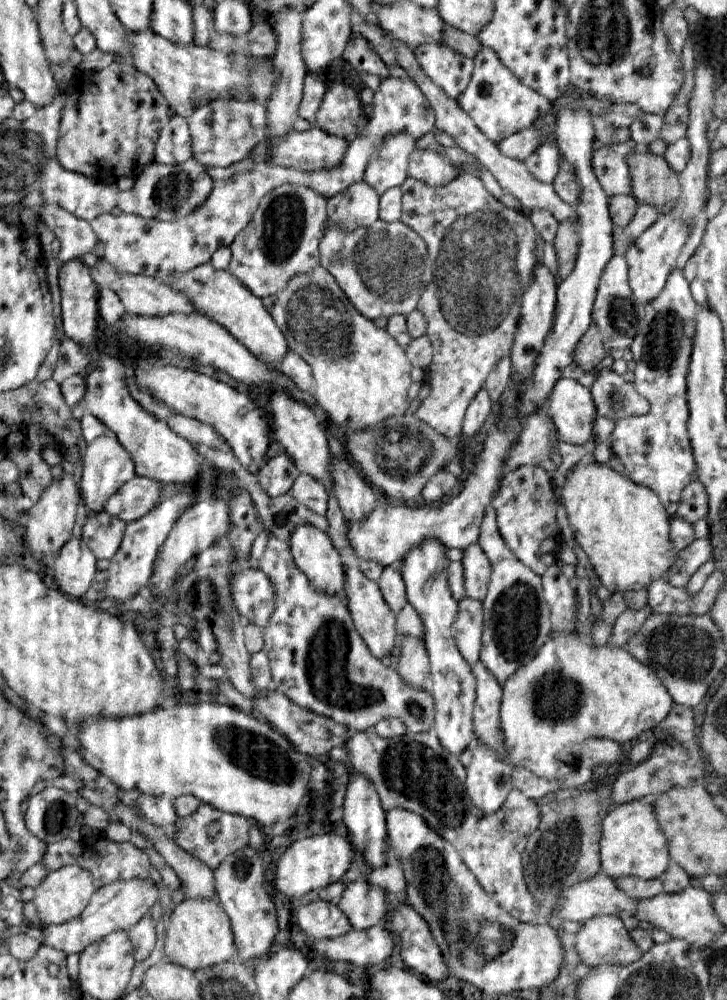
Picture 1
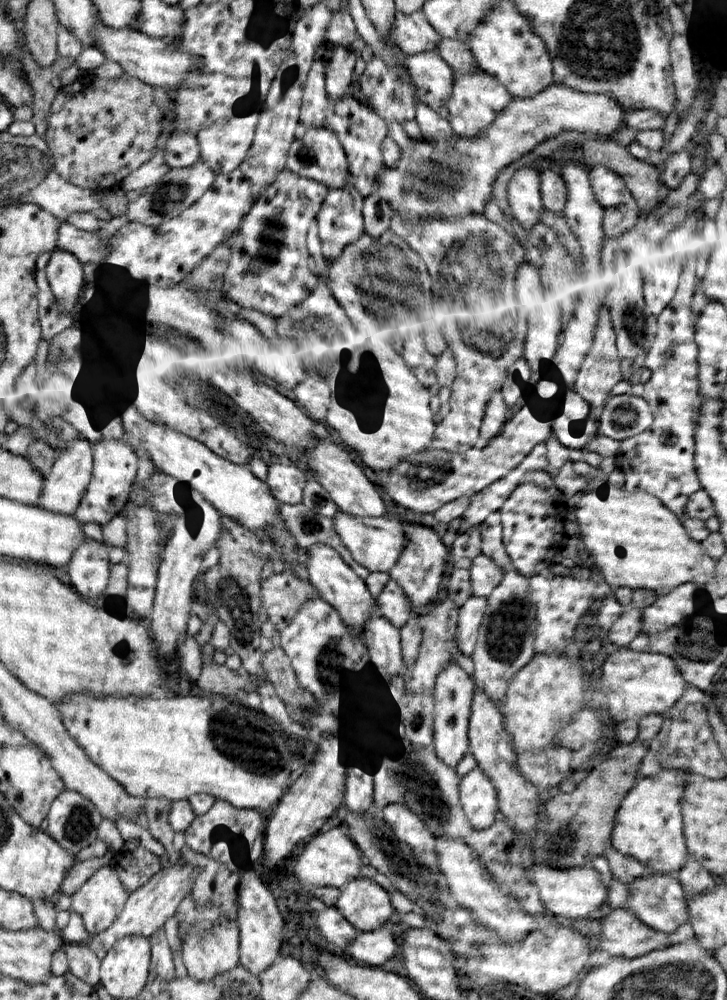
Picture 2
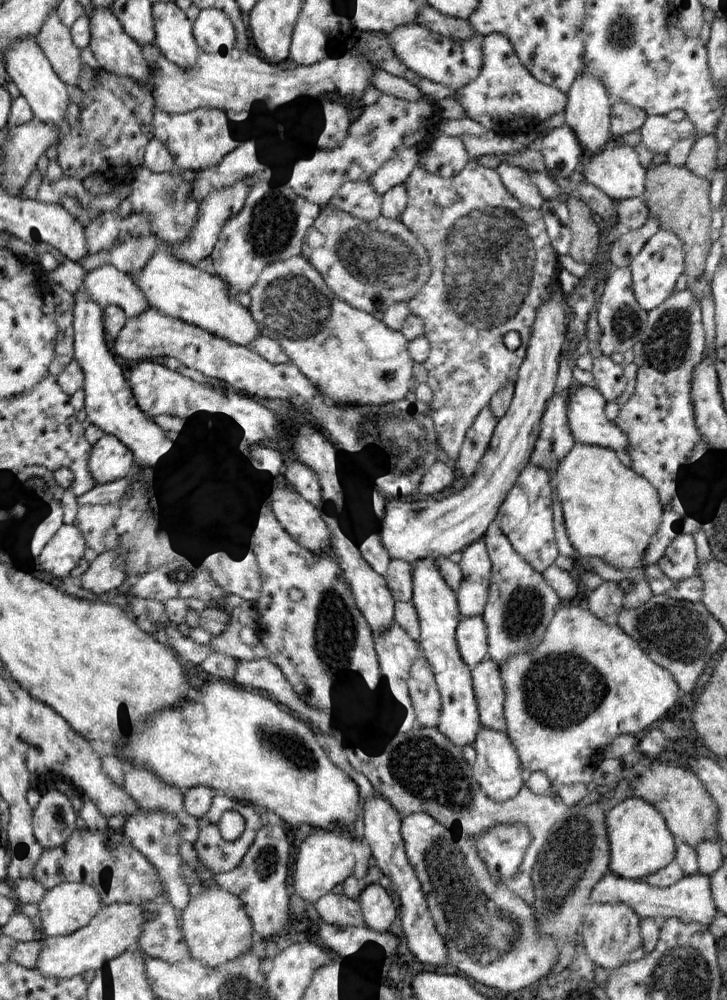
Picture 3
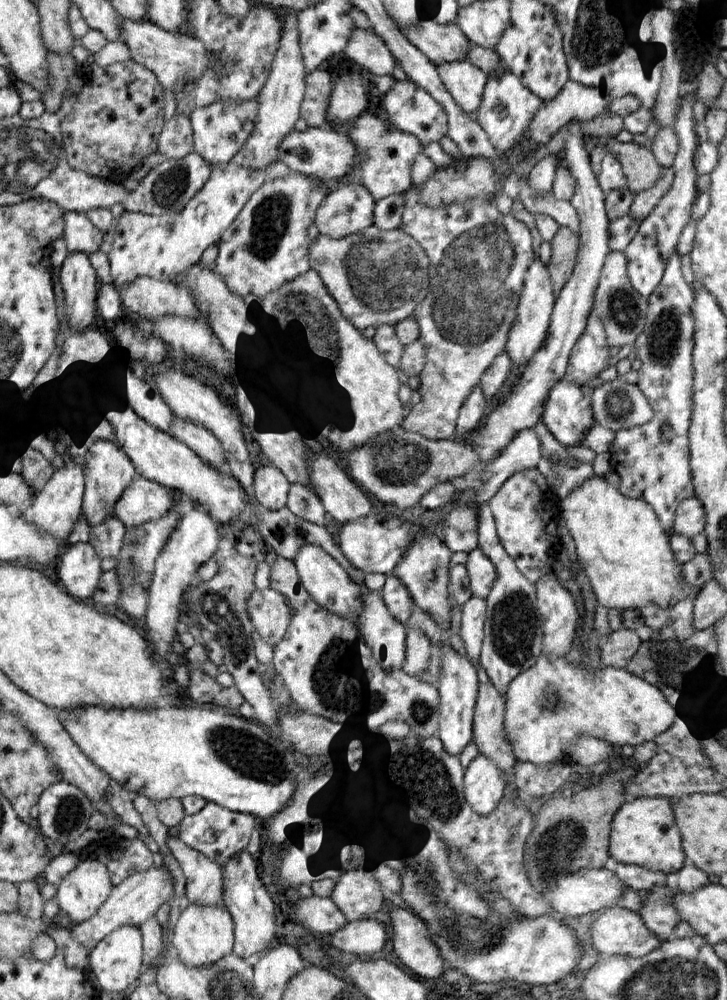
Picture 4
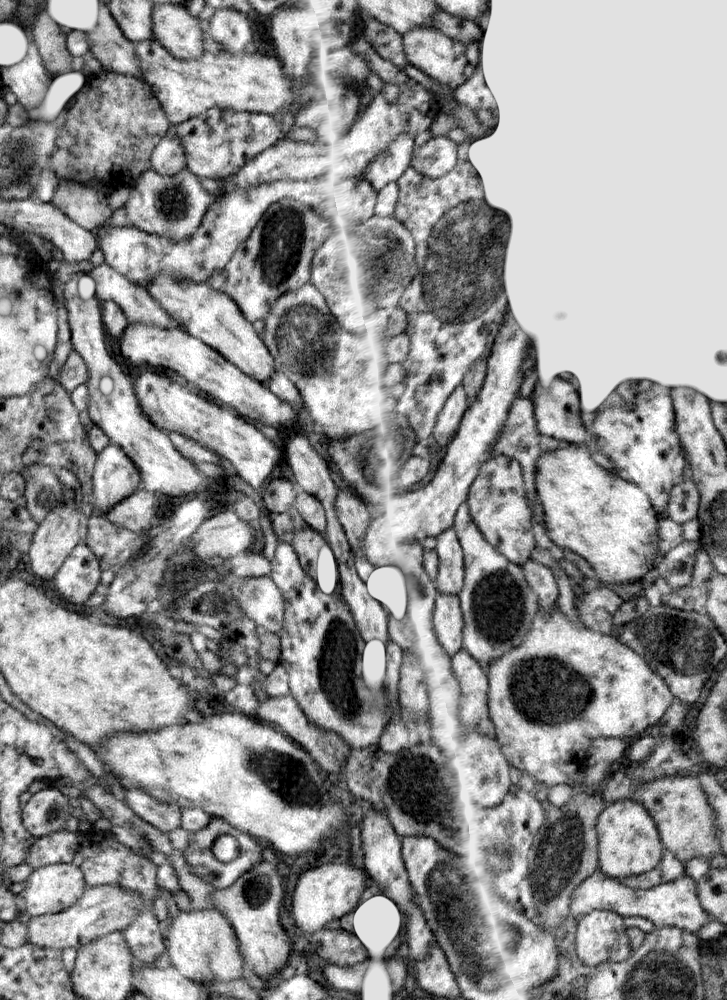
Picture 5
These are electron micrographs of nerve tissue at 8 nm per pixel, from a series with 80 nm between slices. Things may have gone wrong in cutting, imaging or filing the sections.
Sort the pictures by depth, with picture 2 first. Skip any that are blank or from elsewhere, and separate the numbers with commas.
2, 4, 1, 5, 3

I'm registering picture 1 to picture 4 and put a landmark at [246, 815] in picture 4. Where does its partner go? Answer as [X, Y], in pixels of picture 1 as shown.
[243, 818]

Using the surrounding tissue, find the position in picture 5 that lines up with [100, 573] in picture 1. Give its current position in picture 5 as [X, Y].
[103, 585]

